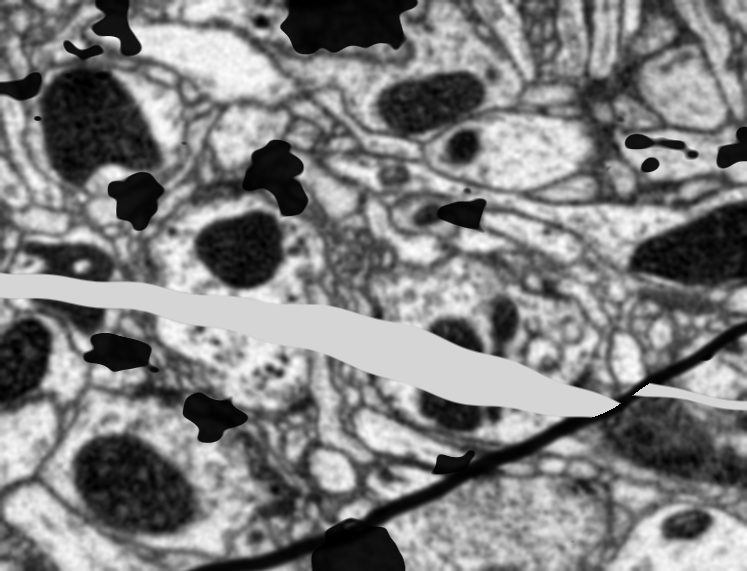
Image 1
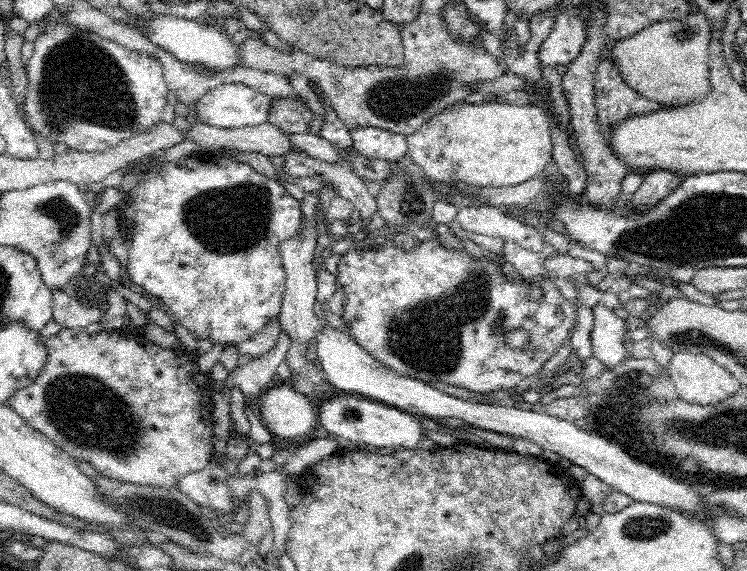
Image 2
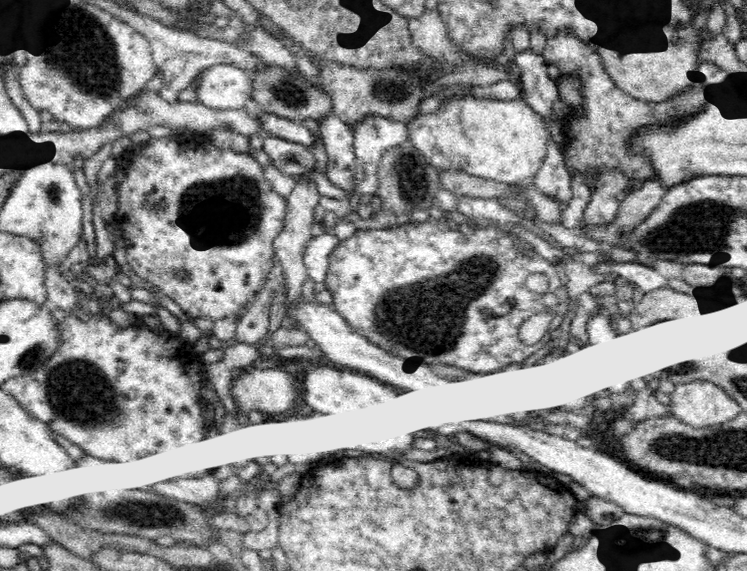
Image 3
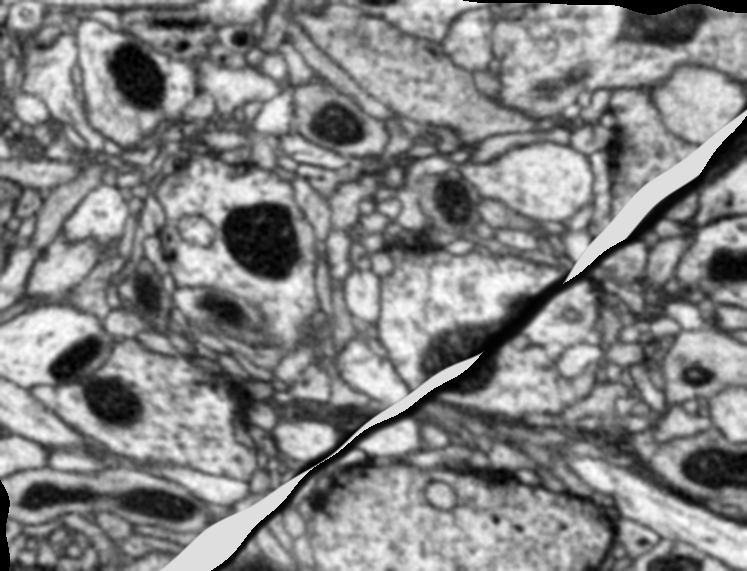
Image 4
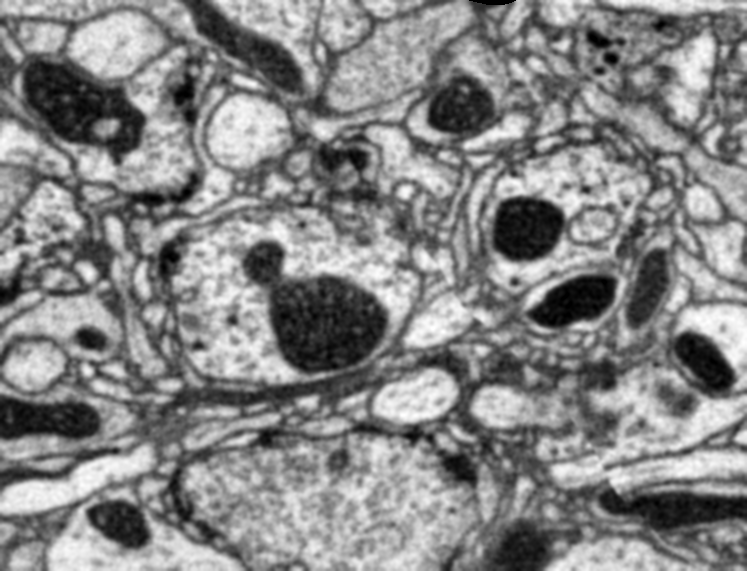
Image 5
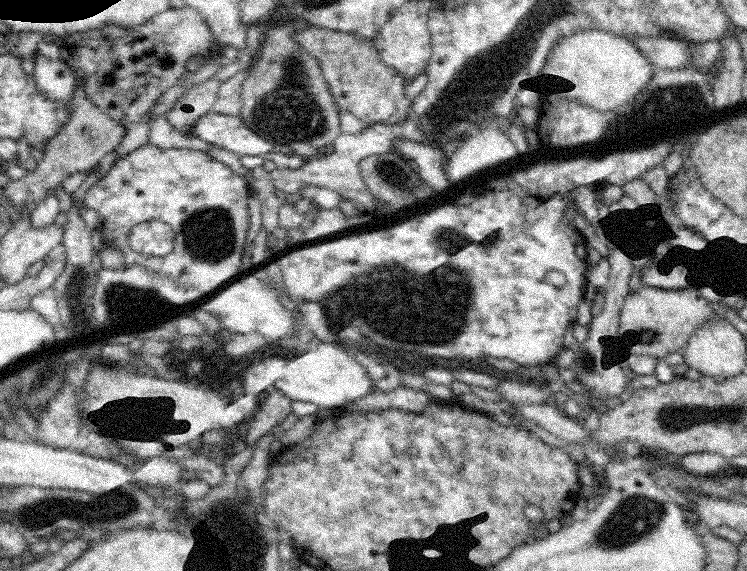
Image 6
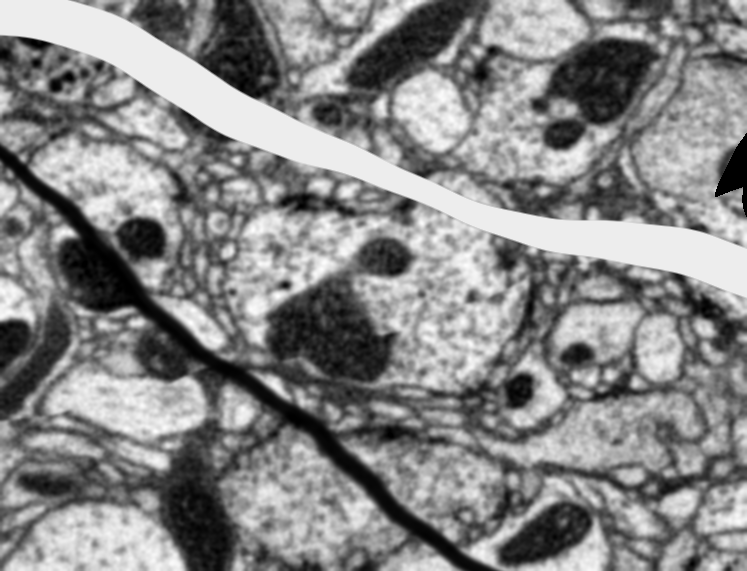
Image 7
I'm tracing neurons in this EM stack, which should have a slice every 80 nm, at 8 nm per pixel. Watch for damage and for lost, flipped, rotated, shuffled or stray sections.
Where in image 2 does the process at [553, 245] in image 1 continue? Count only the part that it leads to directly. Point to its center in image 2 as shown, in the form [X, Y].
[488, 220]

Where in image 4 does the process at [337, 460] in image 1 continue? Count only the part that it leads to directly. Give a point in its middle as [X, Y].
[304, 440]

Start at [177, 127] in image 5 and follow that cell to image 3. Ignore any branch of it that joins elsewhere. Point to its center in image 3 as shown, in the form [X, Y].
[599, 141]

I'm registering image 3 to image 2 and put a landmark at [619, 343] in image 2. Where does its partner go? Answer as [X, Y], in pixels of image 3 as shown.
[613, 330]

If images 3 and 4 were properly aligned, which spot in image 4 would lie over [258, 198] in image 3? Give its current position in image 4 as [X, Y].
[295, 226]

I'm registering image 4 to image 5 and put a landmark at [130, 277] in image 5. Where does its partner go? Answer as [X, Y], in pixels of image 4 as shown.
[643, 312]

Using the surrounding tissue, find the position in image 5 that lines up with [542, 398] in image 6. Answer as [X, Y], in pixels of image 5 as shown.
[211, 414]

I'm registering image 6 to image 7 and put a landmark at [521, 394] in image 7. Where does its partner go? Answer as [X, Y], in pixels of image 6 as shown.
[586, 375]

